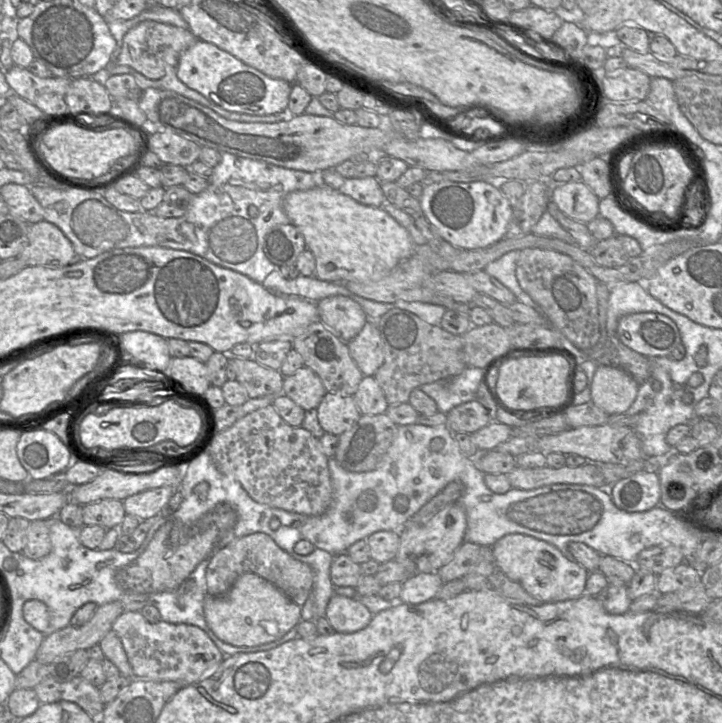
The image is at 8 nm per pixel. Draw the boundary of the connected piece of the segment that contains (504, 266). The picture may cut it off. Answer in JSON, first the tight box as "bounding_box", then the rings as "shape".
{"bounding_box":[484,250,543,316],"shape":[[[511,250],[488,263],[484,270],[509,288],[515,294],[517,301],[532,307],[543,316],[543,308],[521,288],[517,280],[516,263],[519,255],[520,250]]]}

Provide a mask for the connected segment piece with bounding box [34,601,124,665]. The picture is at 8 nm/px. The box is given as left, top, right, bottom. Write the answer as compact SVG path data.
M110 602L98 606L91 619L80 627L68 625L51 634L44 634L34 659L48 665L60 656L98 645L123 612L121 602Z

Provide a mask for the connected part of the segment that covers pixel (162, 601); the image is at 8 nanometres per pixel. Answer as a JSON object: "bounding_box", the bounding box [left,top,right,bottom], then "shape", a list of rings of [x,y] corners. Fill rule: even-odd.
{"bounding_box":[148,555,298,656],"shape":[[[208,555],[205,558],[205,560],[203,560],[199,564],[199,566],[189,575],[189,577],[174,591],[162,592],[148,597],[149,603],[152,603],[152,605],[159,611],[162,621],[171,624],[189,624],[199,627],[209,636],[209,638],[214,642],[214,644],[220,649],[220,651],[225,656],[231,656],[236,653],[254,653],[254,652],[270,650],[285,642],[293,640],[298,636],[297,629],[293,628],[278,640],[266,644],[262,644],[258,646],[250,646],[250,647],[233,646],[231,644],[228,644],[220,640],[209,628],[204,616],[204,599],[205,596],[207,595],[206,569],[212,558],[213,557],[209,558]]]}

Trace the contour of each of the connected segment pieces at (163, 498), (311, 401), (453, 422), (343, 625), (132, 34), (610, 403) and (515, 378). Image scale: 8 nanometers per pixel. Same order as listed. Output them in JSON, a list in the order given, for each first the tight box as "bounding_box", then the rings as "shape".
[{"bounding_box":[123,486,176,521],"shape":[[[161,486],[131,495],[123,500],[125,513],[137,517],[140,521],[153,518],[159,515],[176,489],[171,486]]]},{"bounding_box":[282,365,326,411],"shape":[[[305,365],[283,380],[282,393],[305,411],[317,408],[326,392],[320,377]]]},{"bounding_box":[446,399,492,434],"shape":[[[475,399],[452,408],[446,417],[446,425],[453,433],[472,434],[492,421],[487,409]]]},{"bounding_box":[325,593,373,633],"shape":[[[334,593],[327,605],[325,617],[335,632],[353,633],[365,628],[373,614],[357,597],[351,598]]]},{"bounding_box":[116,20,199,80],"shape":[[[152,20],[143,21],[130,29],[123,37],[121,52],[116,63],[134,69],[147,79],[158,80],[163,78],[172,67],[177,67],[181,54],[196,40],[199,39],[189,29]]]},{"bounding_box":[591,365,639,416],"shape":[[[598,365],[591,385],[591,401],[609,416],[625,413],[634,402],[639,384],[626,371]]]},{"bounding_box":[495,352,568,408],"shape":[[[557,352],[521,358],[509,357],[500,364],[495,390],[500,399],[512,408],[555,406],[565,399],[568,370],[567,360]]]}]

